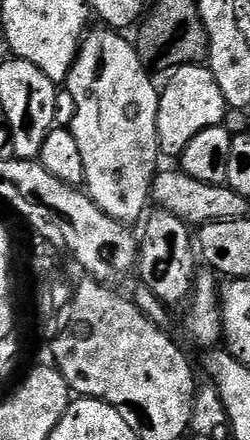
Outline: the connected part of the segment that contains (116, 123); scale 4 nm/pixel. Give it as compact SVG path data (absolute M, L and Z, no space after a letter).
M100 28L101 30L90 29L85 37L81 40L81 46L77 49L77 59L73 62L73 67L67 79L67 87L69 86L69 94L73 97L73 123L71 129L75 140L79 144L79 153L83 156L83 168L85 169L84 189L87 191L93 203L103 212L107 212L107 216L111 216L116 222L126 224L140 223L143 215L146 213L145 205L150 205L151 191L153 189L153 179L159 173L159 165L157 166L157 158L162 157L161 145L157 139L157 117L159 116L159 86L149 79L150 71L143 64L143 60L137 54L136 45L132 41L125 39L124 33L118 32L112 28Z

